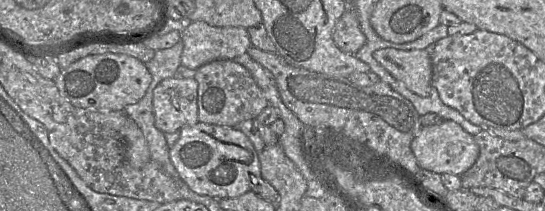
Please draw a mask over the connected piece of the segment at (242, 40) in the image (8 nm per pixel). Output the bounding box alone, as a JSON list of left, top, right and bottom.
[181,21,251,70]

